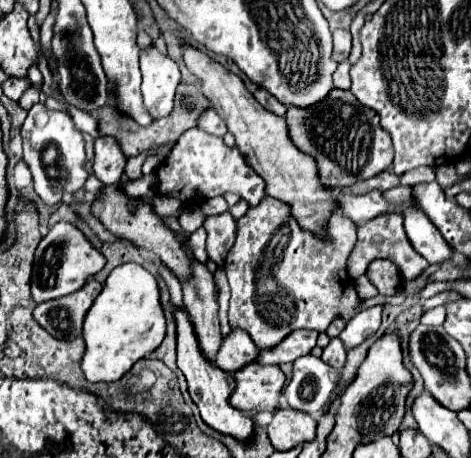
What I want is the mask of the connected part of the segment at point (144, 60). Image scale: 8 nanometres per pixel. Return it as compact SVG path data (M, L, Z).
M156 46L140 50L142 68L142 98L144 108L152 118L164 118L174 108L174 92L180 84L180 68L170 58L158 52Z

